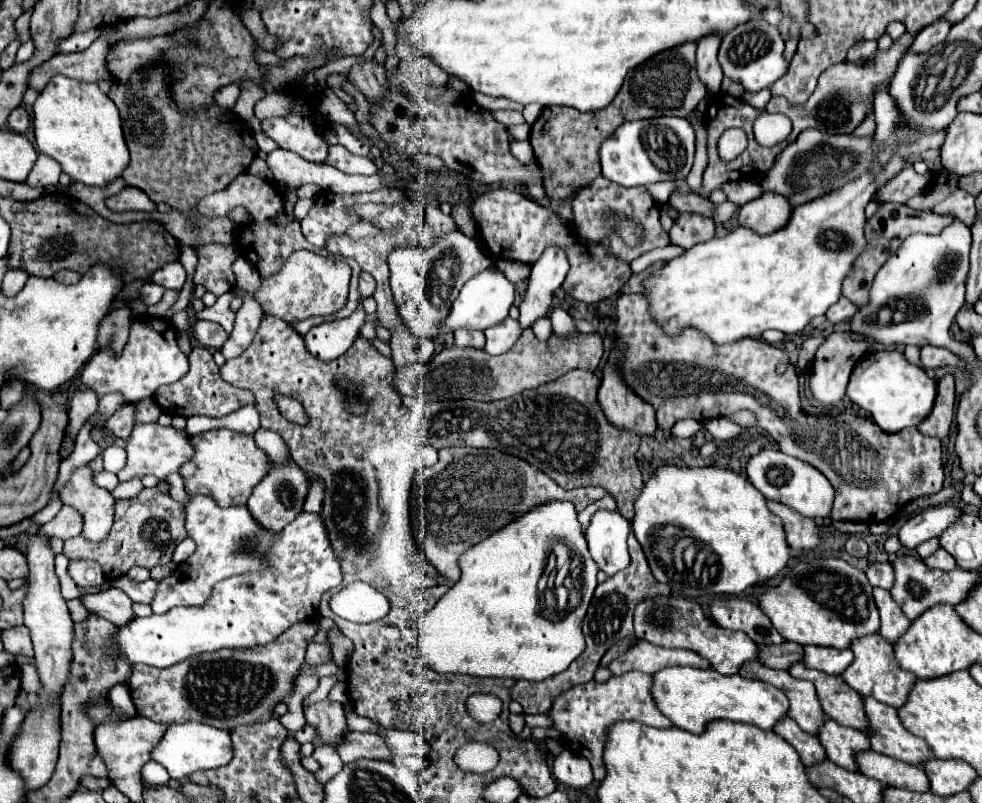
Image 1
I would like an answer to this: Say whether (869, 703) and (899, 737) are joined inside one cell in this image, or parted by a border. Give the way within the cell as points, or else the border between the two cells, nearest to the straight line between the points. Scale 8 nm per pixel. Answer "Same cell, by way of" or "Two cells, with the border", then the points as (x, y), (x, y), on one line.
Same cell, by way of (888, 733)

